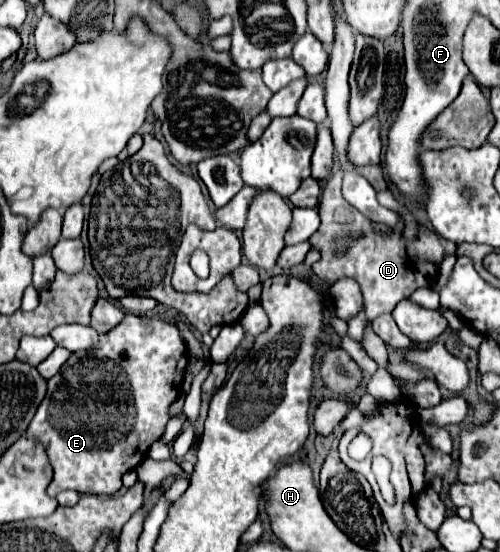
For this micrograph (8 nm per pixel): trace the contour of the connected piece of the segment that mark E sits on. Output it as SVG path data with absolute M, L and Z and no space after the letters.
M124 314L118 326L100 336L96 348L70 354L60 372L48 380L46 398L38 406L26 432L28 438L44 446L54 468L54 478L48 486L52 498L62 490L112 496L122 488L122 474L134 470L148 456L148 448L162 436L170 420L168 408L180 394L180 384L188 366L186 350L176 324L150 316Z

